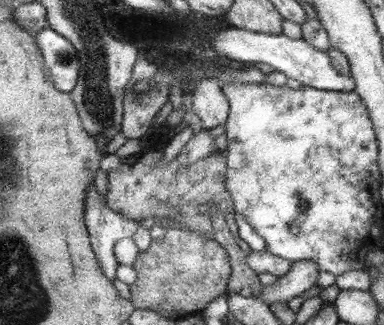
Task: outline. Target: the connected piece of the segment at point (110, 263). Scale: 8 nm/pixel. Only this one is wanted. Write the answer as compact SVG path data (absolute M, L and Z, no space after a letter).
M93 184L85 192L83 222L99 270L112 282L119 266L113 255L113 245L122 238L132 237L139 223L107 207L103 196L99 195Z

